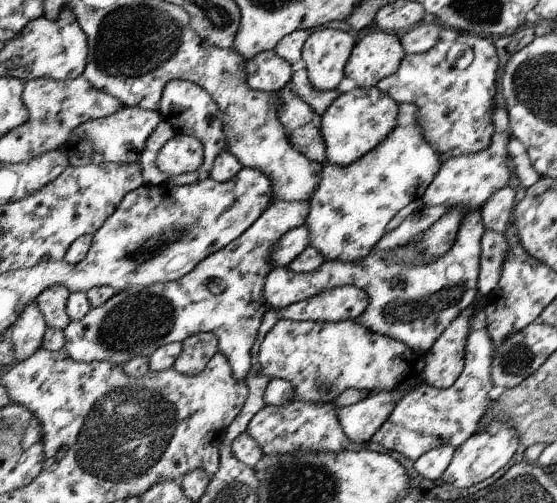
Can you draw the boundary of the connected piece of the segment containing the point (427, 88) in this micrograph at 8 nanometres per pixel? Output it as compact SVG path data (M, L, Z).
M464 32L452 42L447 40L437 42L428 52L405 54L400 63L400 69L395 74L380 79L376 86L399 105L419 105L418 115L423 125L423 133L443 156L443 161L452 157L476 154L491 146L496 129L493 123L496 109L496 107L493 108L493 95L499 93L497 79L500 78L500 63L499 52L495 51L495 48L489 41L489 37L481 39L481 37L475 37L475 34Z

